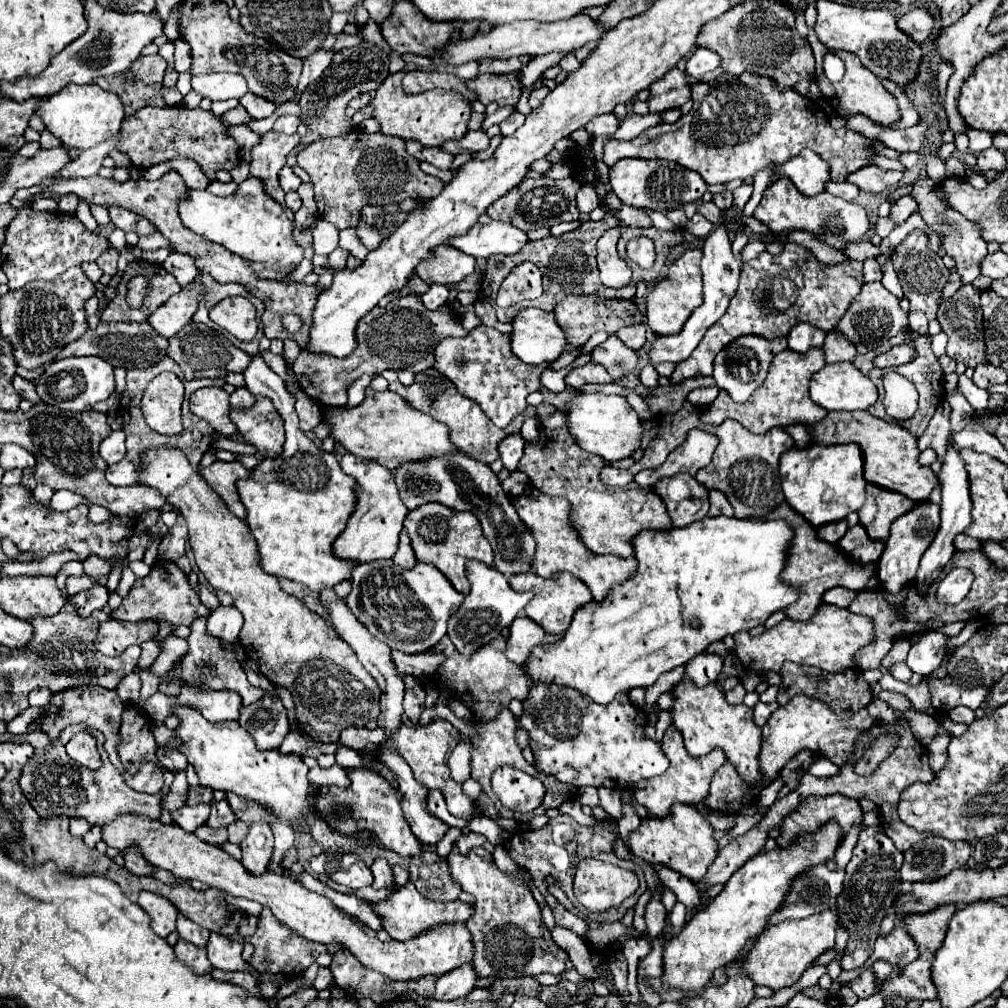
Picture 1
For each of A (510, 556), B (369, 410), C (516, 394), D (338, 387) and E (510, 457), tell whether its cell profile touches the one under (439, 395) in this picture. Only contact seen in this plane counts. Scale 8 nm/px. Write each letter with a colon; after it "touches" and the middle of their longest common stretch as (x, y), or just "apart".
A: touches (472, 457)
B: touches (428, 415)
C: touches (475, 401)
D: touches (425, 369)
E: touches (502, 440)

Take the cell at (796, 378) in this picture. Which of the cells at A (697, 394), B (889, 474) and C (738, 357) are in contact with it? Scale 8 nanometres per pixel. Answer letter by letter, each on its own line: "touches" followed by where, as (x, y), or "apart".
A: touches (712, 400)
B: touches (819, 421)
C: touches (759, 385)

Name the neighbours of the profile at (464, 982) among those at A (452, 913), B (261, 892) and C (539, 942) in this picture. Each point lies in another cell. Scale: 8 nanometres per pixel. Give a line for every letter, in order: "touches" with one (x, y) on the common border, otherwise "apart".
A: apart
B: touches (454, 968)
C: touches (473, 969)

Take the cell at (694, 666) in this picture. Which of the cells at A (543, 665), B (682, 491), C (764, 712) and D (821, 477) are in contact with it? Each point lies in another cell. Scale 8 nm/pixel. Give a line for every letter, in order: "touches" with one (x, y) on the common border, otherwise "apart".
A: touches (693, 657)
B: apart
C: apart
D: apart

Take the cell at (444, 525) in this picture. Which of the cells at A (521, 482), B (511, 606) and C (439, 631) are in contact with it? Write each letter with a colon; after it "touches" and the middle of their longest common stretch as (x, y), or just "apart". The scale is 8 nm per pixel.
A: apart
B: touches (465, 571)
C: touches (444, 575)

